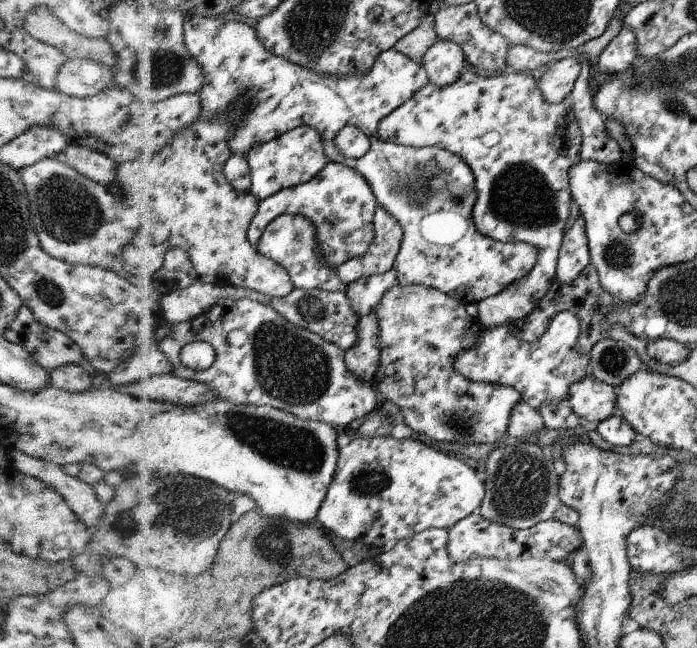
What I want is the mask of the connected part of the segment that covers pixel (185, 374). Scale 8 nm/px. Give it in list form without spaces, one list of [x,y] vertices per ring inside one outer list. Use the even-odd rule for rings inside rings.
[[[224,299],[220,303],[213,304],[206,312],[197,316],[194,320],[189,320],[187,323],[178,323],[173,326],[171,333],[167,334],[164,340],[164,345],[159,346],[162,352],[165,352],[173,362],[175,366],[175,373],[182,378],[192,379],[195,381],[200,381],[201,383],[206,383],[212,385],[215,391],[219,394],[219,398],[228,399],[236,403],[237,405],[249,405],[253,404],[256,406],[270,405],[291,413],[296,413],[299,417],[306,420],[324,421],[333,424],[337,428],[341,429],[347,424],[352,424],[354,420],[358,418],[364,418],[368,416],[370,412],[379,409],[378,405],[378,393],[379,390],[376,385],[368,384],[366,381],[361,381],[354,372],[351,372],[351,368],[347,363],[347,350],[344,350],[339,344],[333,343],[332,341],[326,340],[323,336],[318,333],[312,332],[308,329],[303,329],[302,327],[296,326],[292,321],[289,321],[283,314],[280,314],[272,305],[267,305],[266,303],[255,301],[251,299]],[[196,341],[206,341],[207,343],[213,344],[214,348],[217,350],[217,359],[212,368],[199,371],[195,368],[188,368],[182,360],[182,351],[193,342]]]

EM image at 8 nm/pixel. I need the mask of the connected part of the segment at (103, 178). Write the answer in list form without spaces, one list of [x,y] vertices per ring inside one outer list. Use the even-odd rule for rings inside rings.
[[[69,144],[64,154],[66,154],[65,163],[78,170],[80,174],[90,178],[90,180],[105,184],[106,186],[110,186],[110,182],[112,184],[118,182],[118,165],[104,153],[93,151],[88,147]]]

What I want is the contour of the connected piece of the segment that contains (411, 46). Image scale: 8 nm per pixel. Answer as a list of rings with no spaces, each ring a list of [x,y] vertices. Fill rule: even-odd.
[[[434,1],[433,6],[430,8],[430,16],[424,18],[414,31],[409,32],[403,39],[400,39],[394,48],[397,51],[403,52],[407,57],[411,57],[413,61],[422,64],[426,52],[439,39],[434,24],[434,16],[436,16],[437,10],[438,2]]]

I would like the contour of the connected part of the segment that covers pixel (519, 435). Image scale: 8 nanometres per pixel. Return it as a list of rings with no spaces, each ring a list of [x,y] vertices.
[[[522,398],[511,412],[507,430],[511,438],[532,441],[544,426],[542,415]]]

